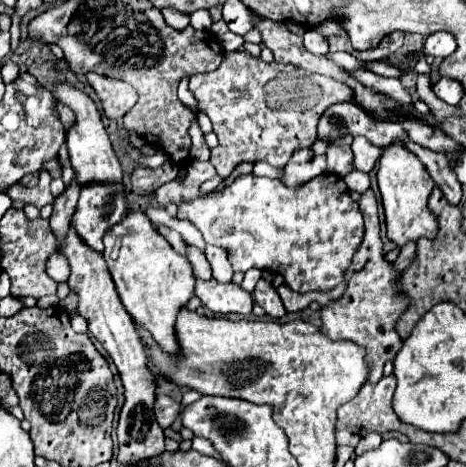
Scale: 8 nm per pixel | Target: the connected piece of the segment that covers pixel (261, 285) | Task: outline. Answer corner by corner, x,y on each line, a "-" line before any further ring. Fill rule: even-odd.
262,278
262,280
256,284
252,296
254,296
254,302
260,304
260,306
266,310
268,316
282,318
282,316
286,314
286,310
284,310
284,306
282,306
282,300
280,300
276,288
274,288
268,280

